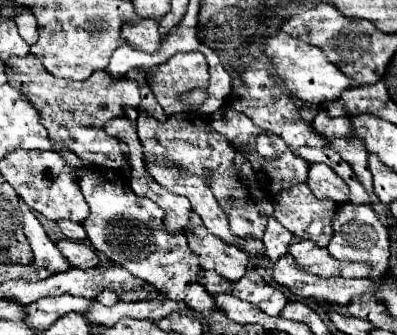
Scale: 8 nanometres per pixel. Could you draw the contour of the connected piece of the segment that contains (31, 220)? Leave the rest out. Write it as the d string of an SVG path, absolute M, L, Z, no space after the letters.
M20 201L20 211L22 211L22 227L24 227L24 235L30 241L32 253L34 253L34 265L36 267L46 267L46 269L54 269L56 273L66 271L70 265L66 265L66 257L62 257L58 253L58 247L48 239L46 231L42 229L40 221L36 219L34 211Z

